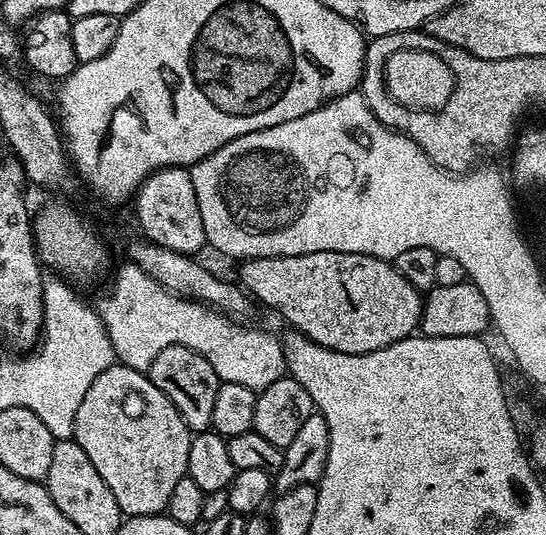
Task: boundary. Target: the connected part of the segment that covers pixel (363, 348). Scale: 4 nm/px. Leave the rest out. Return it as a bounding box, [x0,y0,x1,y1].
[237,252,423,354]

